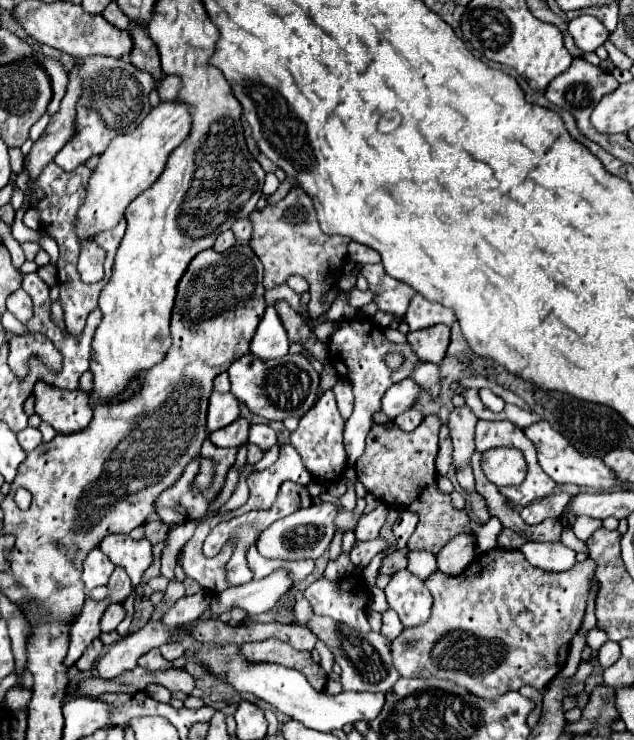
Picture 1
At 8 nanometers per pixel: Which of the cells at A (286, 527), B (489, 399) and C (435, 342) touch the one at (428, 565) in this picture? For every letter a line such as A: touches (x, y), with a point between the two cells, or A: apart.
A: apart
B: apart
C: apart

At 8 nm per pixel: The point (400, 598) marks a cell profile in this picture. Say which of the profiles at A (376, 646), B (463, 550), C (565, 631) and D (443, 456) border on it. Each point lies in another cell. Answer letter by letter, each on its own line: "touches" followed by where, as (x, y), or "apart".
A: apart
B: apart
C: touches (431, 608)
D: apart

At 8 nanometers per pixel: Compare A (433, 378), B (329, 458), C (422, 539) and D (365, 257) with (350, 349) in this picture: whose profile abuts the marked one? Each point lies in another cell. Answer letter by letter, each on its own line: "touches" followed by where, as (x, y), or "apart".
A: touches (415, 368)
B: touches (343, 443)
C: touches (364, 445)
D: apart

